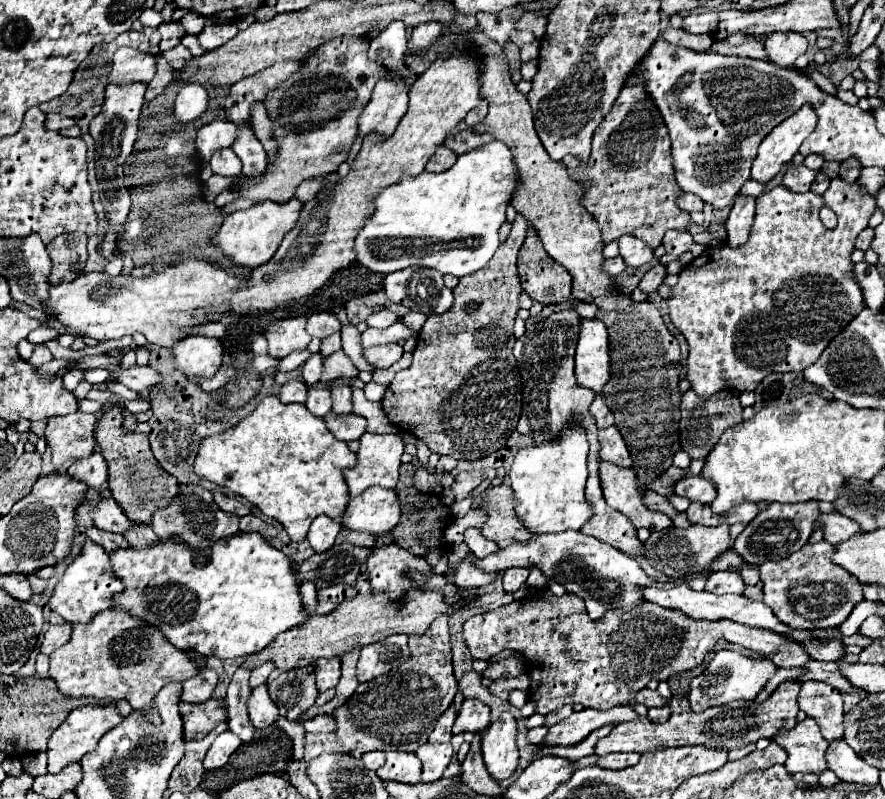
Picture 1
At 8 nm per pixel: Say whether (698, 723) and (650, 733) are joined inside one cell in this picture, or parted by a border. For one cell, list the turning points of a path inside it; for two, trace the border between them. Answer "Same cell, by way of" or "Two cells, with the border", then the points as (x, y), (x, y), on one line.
Same cell, by way of (656, 735)

